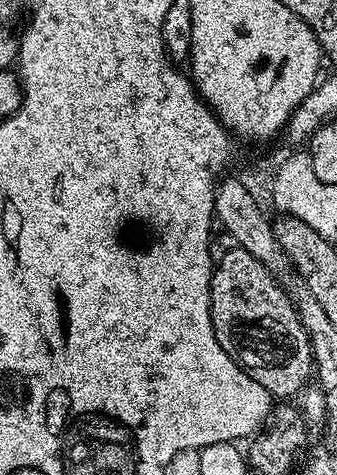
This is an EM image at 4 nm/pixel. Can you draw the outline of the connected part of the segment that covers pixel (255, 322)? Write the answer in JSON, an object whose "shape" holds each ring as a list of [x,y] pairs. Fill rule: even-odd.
{"shape":[[[238,246],[231,249],[223,257],[216,259],[211,273],[211,321],[217,342],[221,342],[221,350],[238,362],[249,375],[275,398],[291,398],[291,395],[302,393],[308,387],[307,371],[313,368],[311,344],[307,332],[299,321],[299,314],[292,301],[283,297],[276,277],[249,250]]]}

